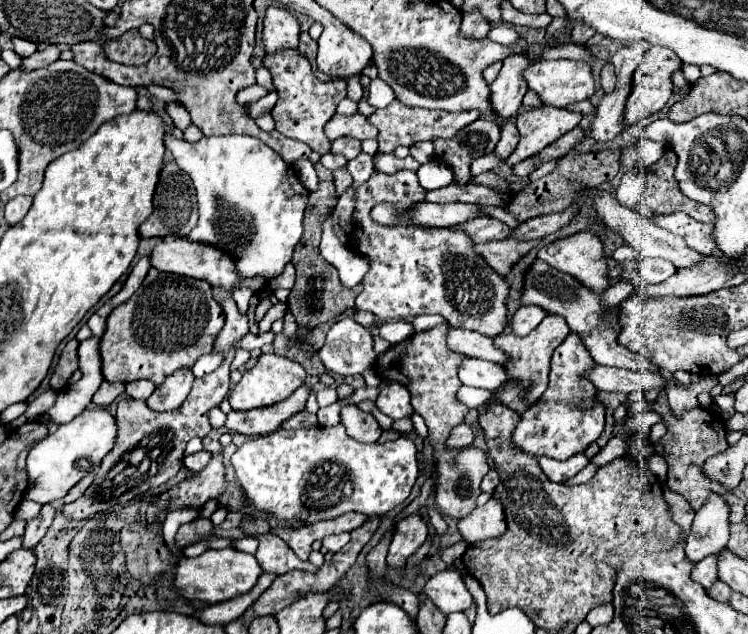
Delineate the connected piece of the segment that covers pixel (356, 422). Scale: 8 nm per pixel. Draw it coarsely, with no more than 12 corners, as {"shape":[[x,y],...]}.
{"shape":[[356,404],[342,406],[340,422],[348,436],[376,442],[382,428]]}

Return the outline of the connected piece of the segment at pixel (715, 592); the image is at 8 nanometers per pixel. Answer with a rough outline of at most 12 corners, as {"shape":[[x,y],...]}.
{"shape":[[716,582],[708,594],[718,602],[728,602],[732,588]]}

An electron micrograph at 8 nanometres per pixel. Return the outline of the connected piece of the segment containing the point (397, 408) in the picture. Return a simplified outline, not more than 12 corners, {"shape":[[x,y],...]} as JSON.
{"shape":[[380,382],[376,406],[398,420],[410,418],[410,392],[398,382]]}

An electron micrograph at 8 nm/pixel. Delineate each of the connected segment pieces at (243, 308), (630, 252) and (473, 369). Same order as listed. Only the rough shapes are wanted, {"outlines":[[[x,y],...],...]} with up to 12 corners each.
{"outlines":[[[238,286],[234,300],[240,314],[248,312],[252,290]],[[622,244],[612,256],[618,262],[640,258],[630,244]],[[464,358],[458,378],[466,386],[496,390],[508,380],[500,364]]]}

